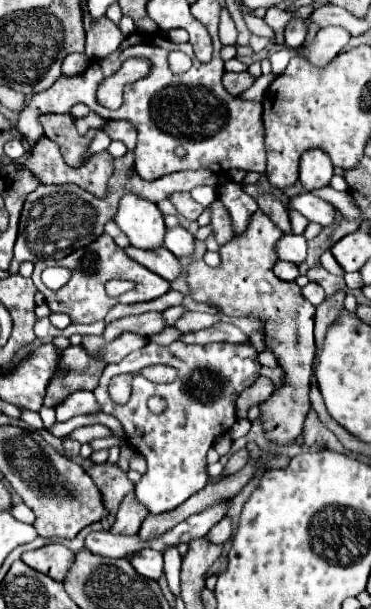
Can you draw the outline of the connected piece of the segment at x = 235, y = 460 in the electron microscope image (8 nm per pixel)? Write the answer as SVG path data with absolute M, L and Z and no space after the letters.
M239 449L239 451L235 451L235 453L229 457L229 463L225 465L225 469L223 469L221 477L223 477L223 475L229 475L229 473L239 471L239 469L243 469L245 465L247 465L247 449Z

